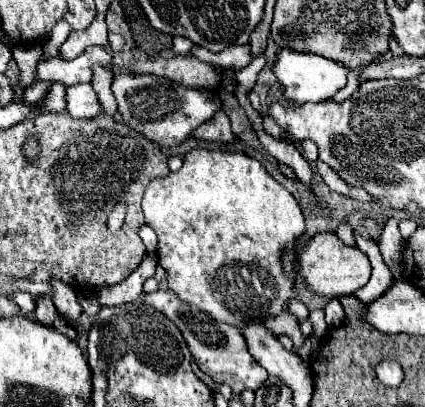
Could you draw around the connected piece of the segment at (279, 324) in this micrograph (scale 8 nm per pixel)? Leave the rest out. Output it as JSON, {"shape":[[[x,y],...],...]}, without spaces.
{"shape":[[[284,312],[276,318],[268,318],[266,324],[264,324],[274,336],[280,336],[281,334],[288,335],[293,340],[293,347],[299,348],[304,344],[305,337],[299,329],[299,322],[294,318],[294,314],[290,312]]]}

